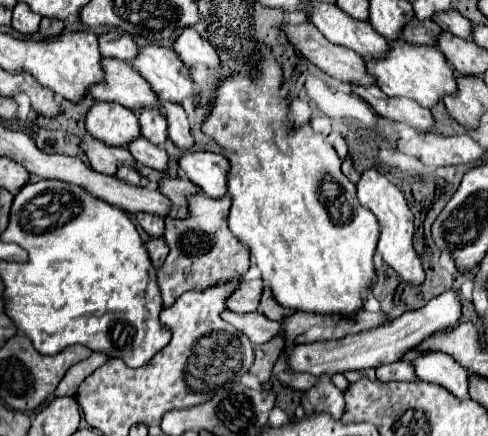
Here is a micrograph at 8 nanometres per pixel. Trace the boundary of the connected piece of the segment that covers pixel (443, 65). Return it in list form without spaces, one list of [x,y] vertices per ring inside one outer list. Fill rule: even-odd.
[[[402,39],[390,43],[390,53],[382,61],[368,61],[368,71],[376,77],[378,87],[388,97],[408,97],[416,101],[418,105],[424,105],[432,109],[444,95],[456,95],[456,77],[454,69],[448,65],[446,57],[436,47],[424,47],[424,45],[408,45]]]

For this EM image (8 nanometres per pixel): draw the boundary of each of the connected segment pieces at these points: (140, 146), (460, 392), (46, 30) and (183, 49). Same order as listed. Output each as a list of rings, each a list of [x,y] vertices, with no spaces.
[[[144,137],[132,141],[128,145],[128,151],[134,155],[136,163],[152,167],[152,169],[156,169],[160,173],[168,171],[168,153],[162,147],[156,147],[156,145],[148,143]]]
[[[428,353],[414,361],[416,375],[434,385],[444,385],[456,399],[468,399],[468,369],[448,353]]]
[[[42,19],[40,21],[40,35],[46,39],[58,37],[62,33],[62,29],[64,29],[64,25],[58,19]]]
[[[192,27],[184,29],[184,33],[176,39],[174,51],[180,55],[180,59],[188,67],[194,67],[194,65],[206,65],[210,69],[220,67],[216,49],[206,39],[202,39]]]

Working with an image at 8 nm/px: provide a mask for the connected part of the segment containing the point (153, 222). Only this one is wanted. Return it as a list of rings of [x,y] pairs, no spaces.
[[[136,215],[136,221],[140,223],[140,227],[150,235],[150,237],[162,237],[164,233],[164,219],[156,217],[156,215]]]

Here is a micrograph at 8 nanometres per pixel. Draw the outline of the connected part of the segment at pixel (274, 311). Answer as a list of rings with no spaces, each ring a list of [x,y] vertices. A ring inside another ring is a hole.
[[[264,285],[264,293],[262,293],[262,299],[260,299],[258,311],[262,311],[268,319],[276,319],[276,321],[280,321],[284,315],[292,313],[290,309],[282,307],[282,305],[276,305],[276,301],[274,301],[274,297],[272,297],[272,293],[270,293],[270,287],[268,287],[268,285]]]

